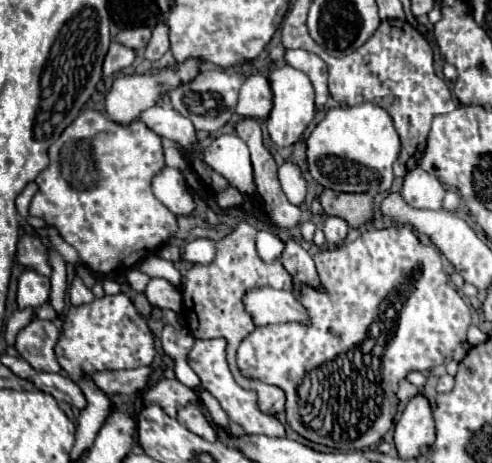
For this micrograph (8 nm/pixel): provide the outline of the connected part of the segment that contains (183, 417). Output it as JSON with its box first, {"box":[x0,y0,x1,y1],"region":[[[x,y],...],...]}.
{"box":[178,403,218,441],"region":[[[188,403],[186,407],[178,409],[178,421],[180,421],[186,429],[190,429],[192,433],[196,433],[196,435],[200,435],[200,437],[204,437],[204,439],[208,439],[208,441],[216,441],[216,439],[218,439],[218,437],[216,437],[216,431],[214,431],[212,425],[208,423],[204,411],[202,411],[198,405],[194,405],[194,403]]]}

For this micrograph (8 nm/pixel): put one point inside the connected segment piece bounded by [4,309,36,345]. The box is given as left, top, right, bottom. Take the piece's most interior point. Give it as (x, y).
(18, 321)

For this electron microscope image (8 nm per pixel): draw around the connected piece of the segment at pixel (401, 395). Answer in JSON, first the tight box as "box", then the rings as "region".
{"box":[396,379,418,401],"region":[[[404,379],[404,381],[400,381],[400,385],[398,385],[396,397],[398,397],[400,401],[408,401],[408,399],[412,399],[416,393],[418,393],[418,387],[414,387],[412,383],[408,383],[408,381]]]}

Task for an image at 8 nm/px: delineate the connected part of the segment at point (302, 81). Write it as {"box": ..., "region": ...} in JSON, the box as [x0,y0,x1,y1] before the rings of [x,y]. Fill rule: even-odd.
{"box":[266,65,316,147],"region":[[[284,65],[270,73],[270,87],[272,87],[272,95],[274,95],[274,107],[266,119],[266,129],[270,133],[270,139],[278,147],[294,145],[302,137],[302,133],[308,129],[308,125],[312,123],[314,113],[316,113],[312,83],[310,83],[308,75],[304,75],[302,71],[290,67],[290,65]]]}

